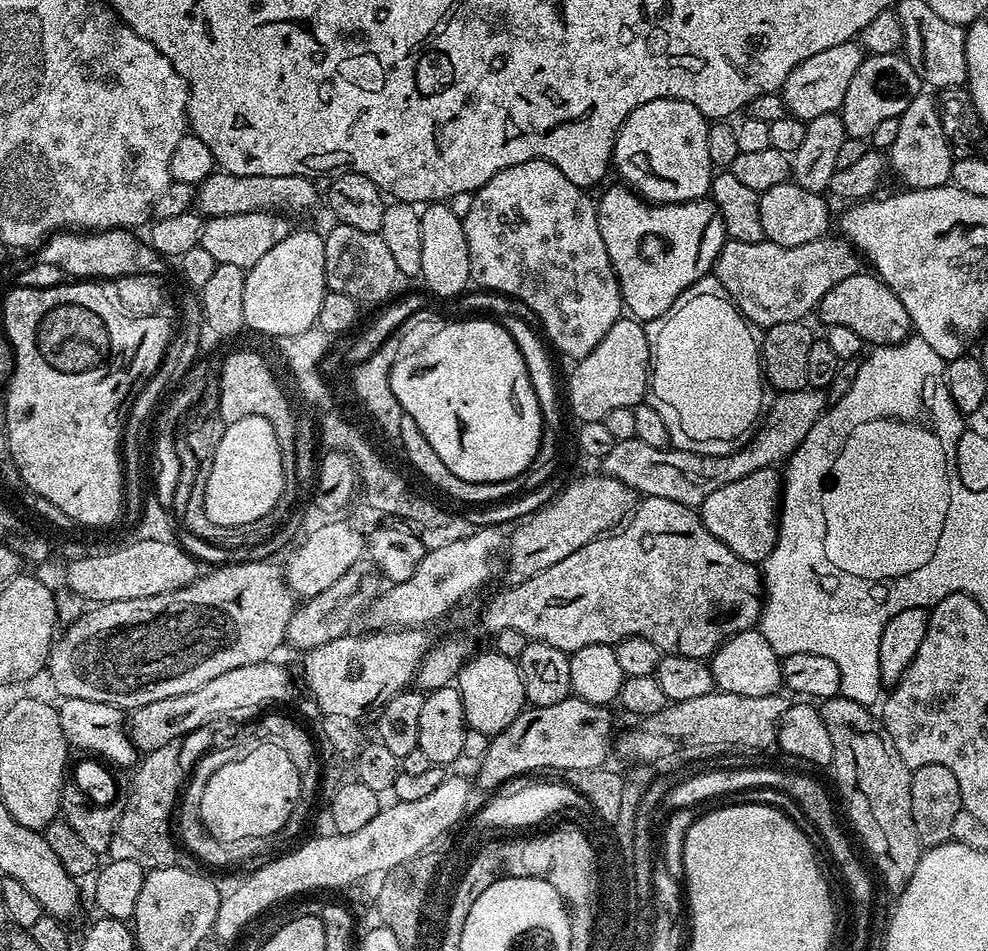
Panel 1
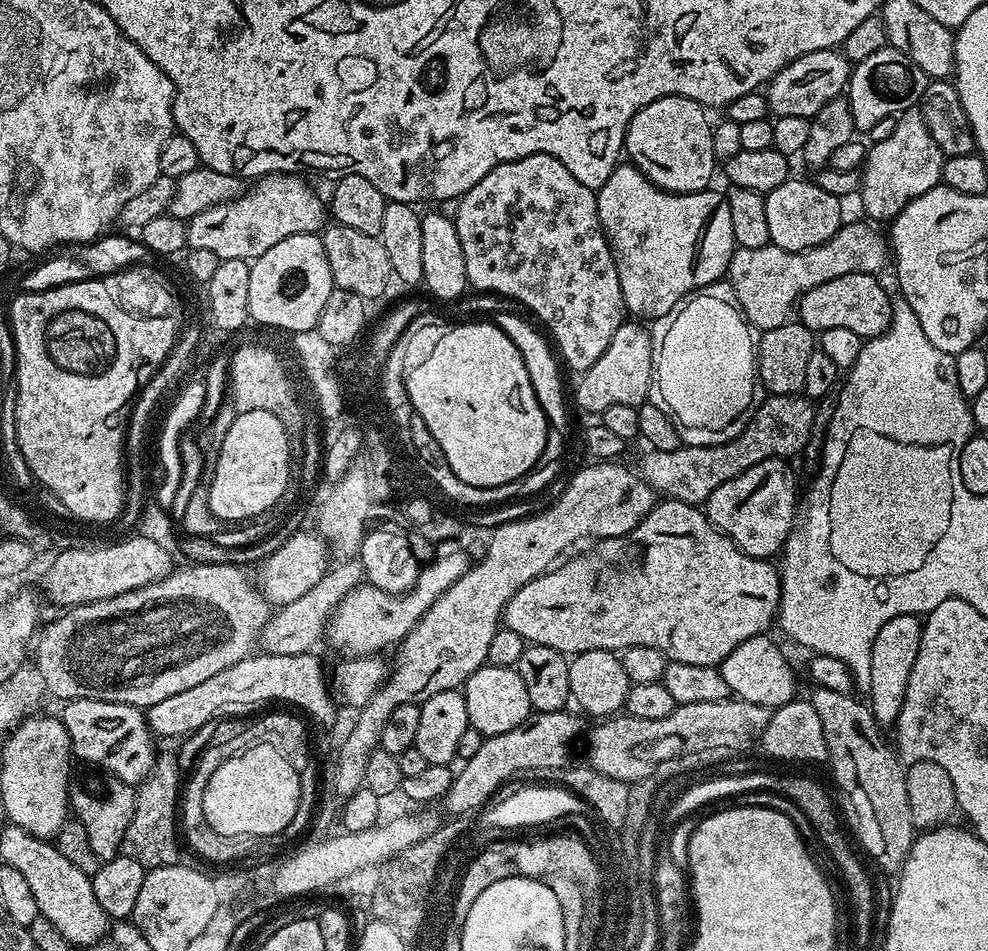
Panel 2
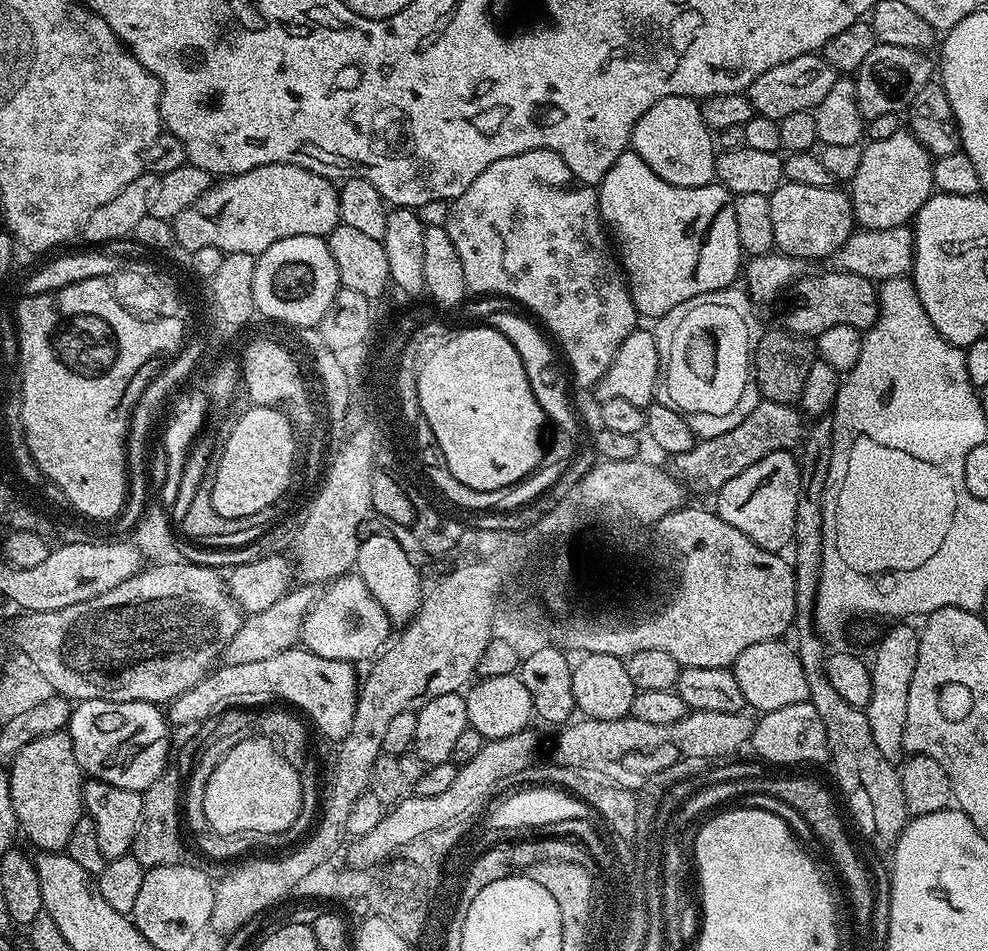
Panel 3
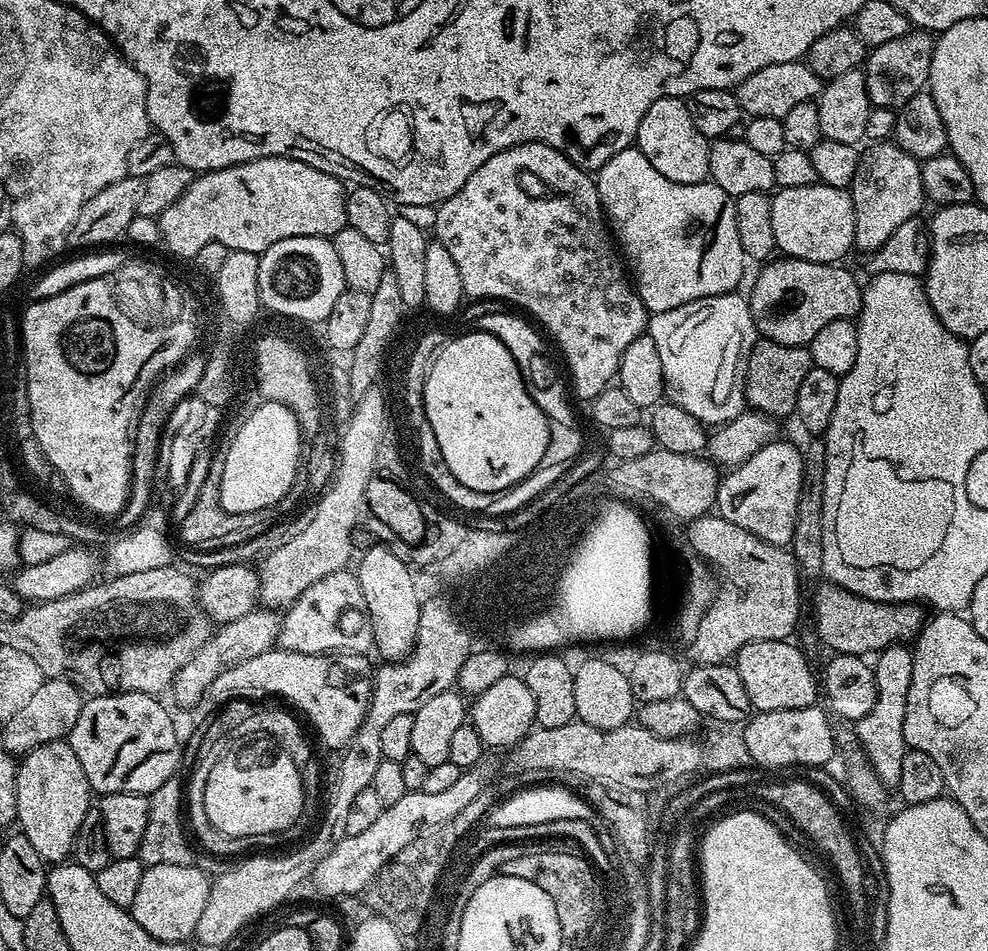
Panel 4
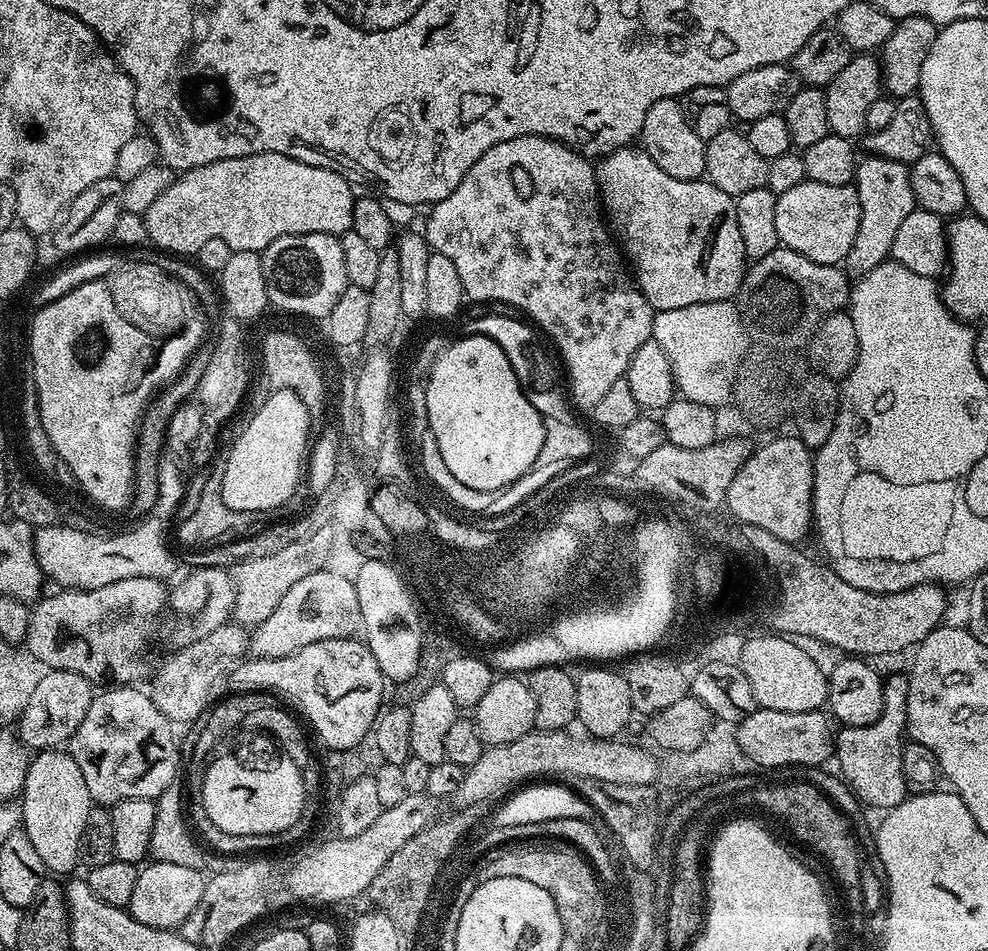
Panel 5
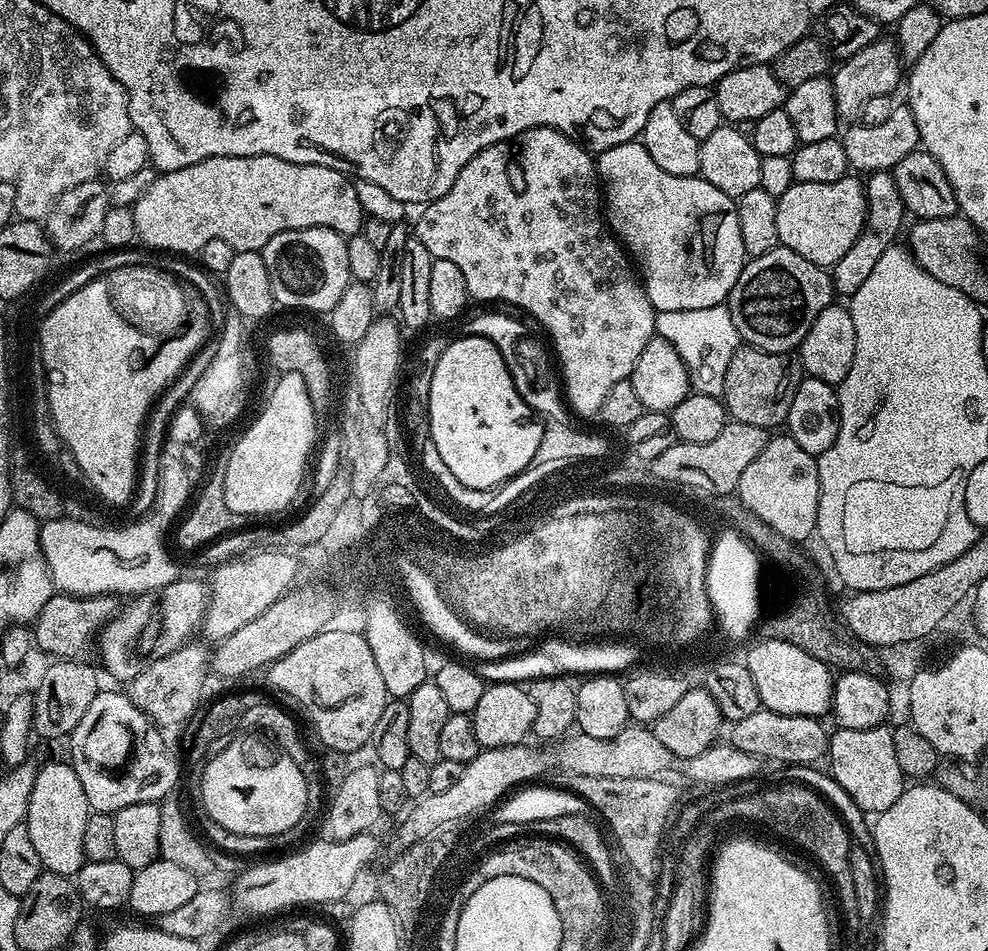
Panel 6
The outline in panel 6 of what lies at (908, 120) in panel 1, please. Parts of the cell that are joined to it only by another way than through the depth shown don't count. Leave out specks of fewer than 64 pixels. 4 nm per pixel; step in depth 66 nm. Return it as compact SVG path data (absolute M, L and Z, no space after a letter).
M891 172L871 173L864 184L864 193L868 202L868 217L862 234L854 242L854 246L850 246L850 250L846 250L846 254L842 254L842 258L838 258L838 262L830 269L835 295L844 296L840 298L851 298L854 294L858 294L858 290L874 270L874 265L878 263L878 258L882 258L886 250L894 247L900 227L901 232L905 227L906 209L902 202L902 194L898 194L898 182L894 182Z

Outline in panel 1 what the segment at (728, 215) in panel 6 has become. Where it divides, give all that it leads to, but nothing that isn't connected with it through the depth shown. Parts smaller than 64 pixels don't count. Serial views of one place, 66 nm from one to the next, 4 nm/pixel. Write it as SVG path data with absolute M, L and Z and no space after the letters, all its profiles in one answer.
M616 182L613 188L606 189L601 196L598 196L596 200L596 217L598 218L598 231L602 233L602 242L606 242L606 254L610 254L610 262L616 271L616 280L620 284L620 297L624 299L627 315L631 319L641 322L647 322L658 318L662 314L666 314L666 310L670 310L670 306L678 298L678 294L682 294L694 282L698 282L702 277L709 275L715 269L716 259L726 239L722 214L716 208L716 204L711 198L691 200L681 204L654 204L645 200L644 197L637 194L637 192L633 192L631 188L620 182Z

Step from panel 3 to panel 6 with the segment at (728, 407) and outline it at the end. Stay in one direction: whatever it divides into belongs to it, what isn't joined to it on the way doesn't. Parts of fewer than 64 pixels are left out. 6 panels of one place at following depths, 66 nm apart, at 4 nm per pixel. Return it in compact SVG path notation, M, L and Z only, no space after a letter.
M724 304L706 306L706 310L670 310L657 312L656 335L666 338L670 346L680 356L684 369L688 371L688 382L693 392L723 397L726 370L730 367L730 358L734 358L736 349L742 341L730 318L730 310Z

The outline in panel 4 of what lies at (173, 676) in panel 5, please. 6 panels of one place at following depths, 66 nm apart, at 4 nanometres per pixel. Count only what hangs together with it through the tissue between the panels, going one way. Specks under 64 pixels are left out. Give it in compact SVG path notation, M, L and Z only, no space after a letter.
M260 606L248 612L242 618L221 623L212 639L208 640L182 670L178 670L176 681L170 689L173 696L184 708L192 708L201 699L207 697L210 682L222 674L222 670L230 670L230 666L238 666L238 662L246 662L246 658L258 658L258 654L273 651L280 634L281 613L269 607Z

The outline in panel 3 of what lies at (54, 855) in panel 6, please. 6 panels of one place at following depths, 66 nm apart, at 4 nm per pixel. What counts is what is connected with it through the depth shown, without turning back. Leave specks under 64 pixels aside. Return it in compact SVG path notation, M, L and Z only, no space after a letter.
M67 731L42 734L30 742L10 761L7 769L8 782L10 784L10 798L14 802L14 814L16 823L21 833L28 835L32 844L37 844L40 852L64 852L70 842L70 833L74 831L74 825L78 818L85 815L84 810L84 782L78 762L74 758L74 746Z

